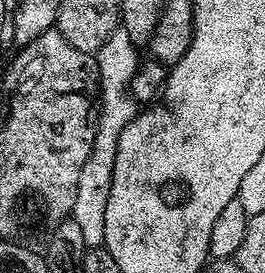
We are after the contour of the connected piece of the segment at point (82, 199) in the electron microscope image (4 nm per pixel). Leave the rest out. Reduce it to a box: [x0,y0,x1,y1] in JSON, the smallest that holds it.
[70,29,142,248]

